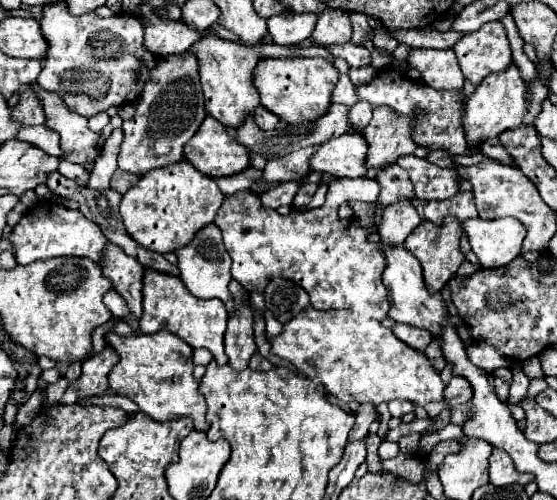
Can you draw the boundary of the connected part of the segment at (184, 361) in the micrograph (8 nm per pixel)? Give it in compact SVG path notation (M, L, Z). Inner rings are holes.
M108 331L106 333L108 343L116 349L120 355L120 363L110 371L110 389L116 395L132 399L138 407L140 413L152 417L154 421L170 421L170 419L180 419L180 417L190 417L196 423L196 429L206 429L206 401L202 393L198 391L198 381L192 377L192 347L186 345L182 339L174 337L172 333L154 333L154 335L134 335L134 337L118 337L116 333Z

